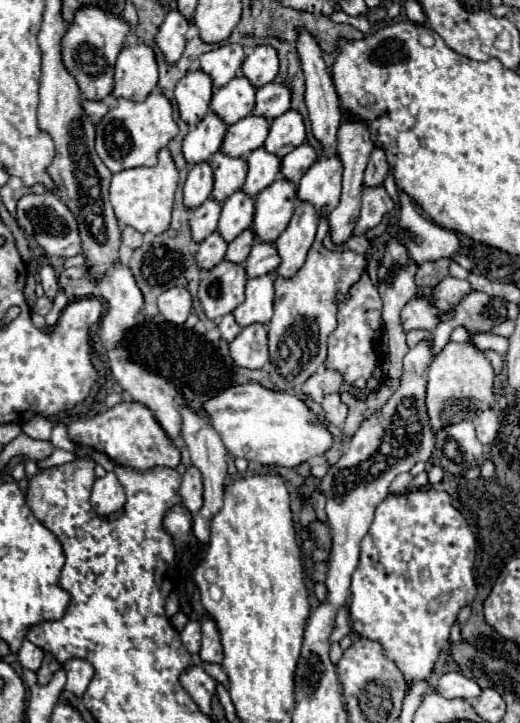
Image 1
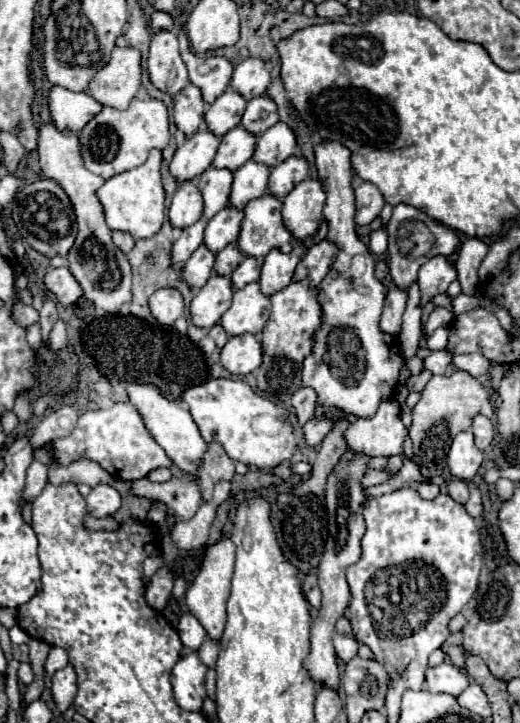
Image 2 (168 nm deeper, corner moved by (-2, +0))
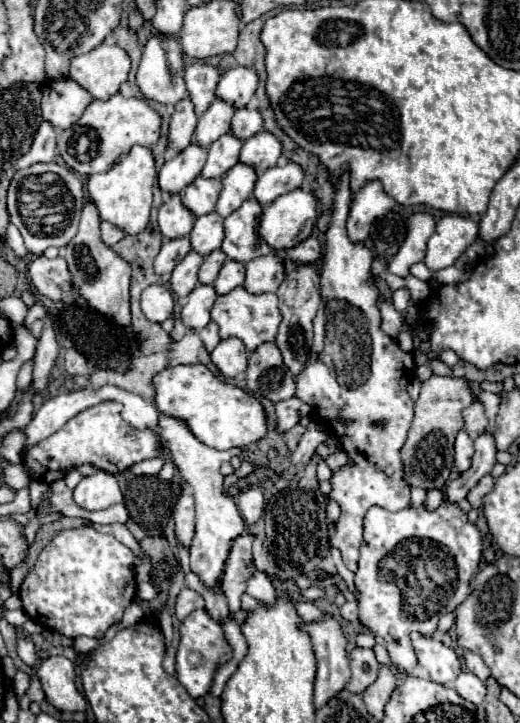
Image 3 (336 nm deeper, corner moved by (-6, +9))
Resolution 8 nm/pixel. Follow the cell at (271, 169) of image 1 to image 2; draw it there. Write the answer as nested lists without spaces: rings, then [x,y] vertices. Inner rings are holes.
[[[254,160],[246,162],[246,166],[238,168],[234,172],[234,182],[232,182],[232,190],[230,190],[230,206],[236,210],[244,210],[244,206],[266,194],[266,186],[268,186],[268,174],[270,168],[262,166]]]

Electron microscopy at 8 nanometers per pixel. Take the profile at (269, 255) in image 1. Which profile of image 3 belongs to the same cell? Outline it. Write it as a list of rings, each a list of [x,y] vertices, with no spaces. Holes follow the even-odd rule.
[[[228,259],[218,275],[218,279],[214,281],[214,289],[218,295],[224,295],[228,291],[232,291],[234,287],[242,285],[246,279],[246,267],[244,263],[240,261],[234,261],[234,259]]]

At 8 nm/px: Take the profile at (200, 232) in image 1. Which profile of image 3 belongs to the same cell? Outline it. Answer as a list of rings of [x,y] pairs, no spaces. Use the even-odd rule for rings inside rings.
[[[178,237],[178,239],[164,239],[162,249],[154,261],[154,271],[158,275],[168,275],[174,271],[176,263],[180,263],[186,253],[192,249],[188,237]]]

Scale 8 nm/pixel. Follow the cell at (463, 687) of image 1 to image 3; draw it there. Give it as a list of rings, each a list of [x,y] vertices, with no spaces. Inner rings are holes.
[[[412,633],[412,641],[418,663],[428,671],[432,681],[446,685],[458,677],[462,663],[454,649],[442,645],[436,637],[422,637],[420,633]]]

